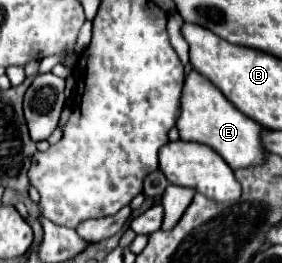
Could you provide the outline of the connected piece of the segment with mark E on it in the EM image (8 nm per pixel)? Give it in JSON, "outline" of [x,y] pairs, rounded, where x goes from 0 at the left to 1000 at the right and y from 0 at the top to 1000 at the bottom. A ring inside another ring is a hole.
{"outline":[[[674,270],[652,338],[645,338],[645,422],[624,468],[645,536],[688,536],[752,559],[830,650],[865,635],[908,635],[936,620],[943,567],[929,551],[929,483],[922,468],[879,452],[865,430],[837,422],[787,346],[766,338],[738,300],[709,293],[695,270]]]}

